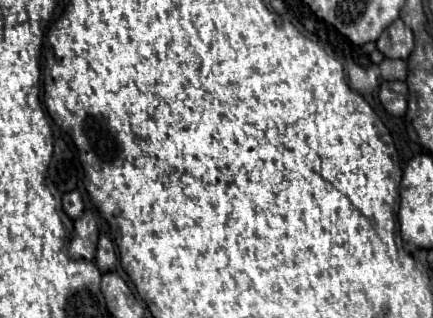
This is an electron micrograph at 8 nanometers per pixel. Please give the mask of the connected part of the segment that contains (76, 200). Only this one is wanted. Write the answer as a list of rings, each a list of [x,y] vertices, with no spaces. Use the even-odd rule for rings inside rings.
[[[70,191],[62,197],[62,203],[64,203],[64,211],[68,213],[70,219],[78,219],[82,215],[82,199],[80,199],[80,193],[78,191]]]

